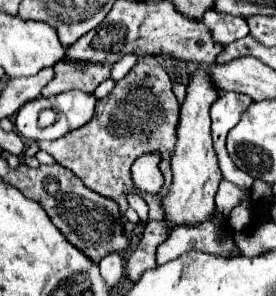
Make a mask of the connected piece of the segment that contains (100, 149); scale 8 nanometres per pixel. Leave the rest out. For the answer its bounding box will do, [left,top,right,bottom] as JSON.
[40,56,180,220]

